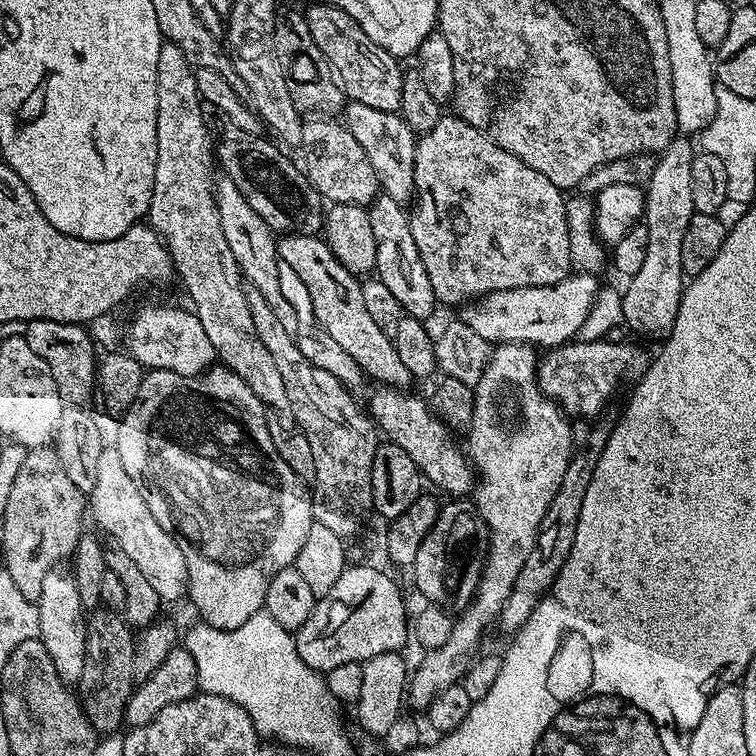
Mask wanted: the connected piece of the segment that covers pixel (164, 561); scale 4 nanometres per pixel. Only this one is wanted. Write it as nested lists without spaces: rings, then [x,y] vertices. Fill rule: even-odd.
[[[105,447],[102,458],[98,458],[98,475],[94,481],[94,490],[90,494],[90,516],[96,519],[96,524],[111,539],[118,542],[118,546],[122,546],[122,550],[126,550],[126,554],[130,554],[130,558],[138,565],[138,570],[142,570],[142,574],[146,578],[146,582],[150,582],[150,586],[154,586],[161,601],[168,600],[184,600],[188,591],[188,575],[186,574],[186,558],[182,558],[182,550],[178,550],[178,542],[174,542],[174,538],[166,530],[162,530],[162,526],[158,526],[158,518],[154,518],[154,514],[150,514],[150,506],[146,506],[146,498],[142,498],[142,490],[138,490],[138,486],[134,486],[134,478],[130,478],[130,474],[126,474],[126,466],[122,466],[122,458],[118,458],[115,447]]]

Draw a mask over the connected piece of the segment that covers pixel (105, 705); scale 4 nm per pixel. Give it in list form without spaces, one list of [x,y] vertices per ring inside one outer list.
[[[99,607],[87,617],[86,656],[82,676],[78,683],[80,705],[86,718],[100,734],[116,734],[125,723],[124,707],[132,696],[134,681],[134,639],[133,629],[123,615]]]

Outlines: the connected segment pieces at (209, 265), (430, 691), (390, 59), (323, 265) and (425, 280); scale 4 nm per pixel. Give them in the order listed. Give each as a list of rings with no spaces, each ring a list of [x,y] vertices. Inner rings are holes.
[[[161,43],[158,54],[158,162],[154,166],[154,190],[146,220],[168,248],[175,275],[184,279],[184,288],[192,299],[191,307],[213,343],[219,363],[241,376],[265,409],[284,410],[288,408],[288,395],[282,374],[278,374],[270,350],[266,350],[256,337],[241,271],[219,225],[213,192],[214,175],[208,165],[214,160],[214,136],[204,125],[203,111],[196,74],[192,64],[186,62],[186,54],[182,54],[178,46]]]
[[[497,344],[491,349],[488,357],[488,364],[484,367],[484,373],[482,378],[474,386],[474,410],[472,411],[472,423],[468,425],[466,429],[466,435],[468,435],[468,444],[466,443],[466,452],[470,457],[470,463],[474,469],[475,475],[478,477],[478,483],[474,488],[474,503],[476,505],[477,512],[480,513],[480,517],[486,522],[488,527],[488,557],[484,563],[484,569],[480,575],[480,581],[476,587],[476,596],[472,599],[472,603],[464,609],[463,613],[455,617],[455,624],[453,630],[450,632],[450,638],[447,639],[442,646],[438,649],[429,651],[424,657],[425,660],[417,666],[416,669],[411,669],[410,679],[406,684],[406,700],[410,705],[419,708],[419,710],[428,709],[430,704],[434,702],[434,698],[438,694],[442,693],[442,690],[446,690],[447,687],[454,686],[455,684],[461,683],[467,670],[476,660],[478,653],[481,651],[480,639],[484,636],[484,627],[488,623],[495,621],[499,617],[502,606],[506,602],[506,598],[510,598],[510,590],[518,579],[518,574],[522,572],[523,563],[526,562],[526,558],[530,558],[531,551],[534,550],[536,539],[539,536],[540,523],[546,515],[546,510],[550,509],[550,502],[554,499],[554,494],[558,494],[558,486],[562,483],[562,478],[565,477],[566,468],[570,466],[572,457],[574,455],[574,446],[572,448],[572,428],[569,417],[566,415],[563,408],[560,407],[556,401],[550,399],[543,390],[540,389],[540,384],[536,380],[536,369],[538,367],[538,352],[533,345],[530,344]]]
[[[320,2],[305,7],[303,14],[306,26],[310,26],[314,46],[326,54],[345,97],[353,104],[370,106],[373,110],[399,113],[405,73],[405,69],[400,68],[401,61],[382,50],[382,46],[370,42],[370,38],[366,38],[366,30],[362,30],[362,26],[358,26],[358,22],[338,6]]]
[[[284,234],[279,237],[278,249],[279,259],[286,265],[287,271],[289,268],[300,279],[301,286],[308,291],[312,312],[316,315],[317,322],[324,327],[321,328],[323,335],[342,346],[342,350],[346,350],[346,354],[350,354],[350,358],[358,362],[365,377],[372,379],[373,376],[377,385],[411,389],[414,384],[413,376],[401,361],[393,337],[385,334],[382,326],[378,326],[378,322],[374,322],[374,318],[370,318],[370,313],[366,310],[360,289],[361,281],[351,276],[346,266],[336,261],[327,243],[316,234]]]
[[[383,194],[367,205],[370,214],[370,227],[374,229],[374,246],[378,246],[375,275],[398,298],[407,315],[418,321],[428,322],[432,311],[438,308],[434,294],[434,286],[430,286],[430,278],[426,274],[426,266],[422,266],[422,258],[418,254],[418,246],[414,246],[414,230],[410,212],[405,205],[394,202],[394,198]]]

